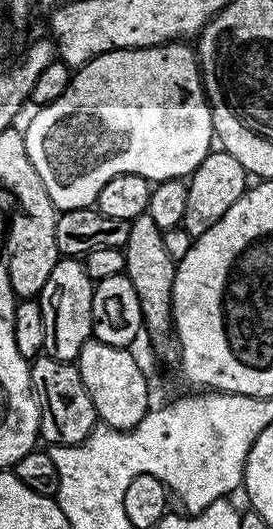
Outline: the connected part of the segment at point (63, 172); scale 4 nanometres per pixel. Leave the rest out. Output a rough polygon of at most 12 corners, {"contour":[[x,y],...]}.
{"contour":[[185,41],[108,51],[24,128],[58,212],[215,143]]}

